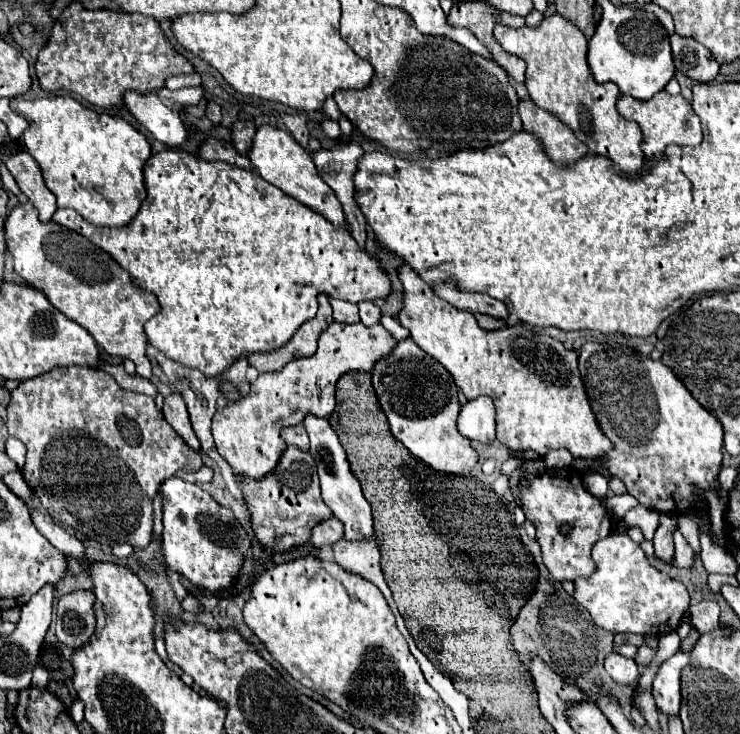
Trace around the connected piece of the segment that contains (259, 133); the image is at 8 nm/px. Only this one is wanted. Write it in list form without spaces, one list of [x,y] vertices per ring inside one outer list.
[[[264,124],[256,130],[252,148],[248,152],[248,158],[254,166],[254,170],[270,184],[278,186],[280,190],[284,190],[288,196],[296,198],[298,202],[310,206],[312,210],[320,212],[326,220],[330,220],[334,226],[342,226],[346,222],[346,216],[342,212],[342,204],[338,202],[336,194],[332,192],[332,188],[318,176],[316,166],[310,158],[310,154],[294,140],[294,136],[278,126],[270,126]]]

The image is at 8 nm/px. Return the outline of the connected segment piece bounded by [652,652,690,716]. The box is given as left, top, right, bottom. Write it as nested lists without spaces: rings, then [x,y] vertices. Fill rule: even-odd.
[[[676,652],[668,658],[652,684],[652,694],[656,698],[656,706],[666,716],[678,716],[680,710],[680,670],[690,662],[688,654]]]

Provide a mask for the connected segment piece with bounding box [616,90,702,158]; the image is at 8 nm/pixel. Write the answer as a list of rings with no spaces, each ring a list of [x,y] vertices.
[[[662,90],[650,100],[634,100],[632,96],[622,94],[616,102],[616,108],[622,118],[632,120],[640,126],[640,130],[644,134],[642,150],[644,150],[646,158],[662,154],[666,150],[666,146],[670,146],[670,144],[676,144],[676,146],[700,146],[702,144],[700,118],[694,114],[692,104],[688,100],[684,100],[680,94],[672,96],[666,90]]]

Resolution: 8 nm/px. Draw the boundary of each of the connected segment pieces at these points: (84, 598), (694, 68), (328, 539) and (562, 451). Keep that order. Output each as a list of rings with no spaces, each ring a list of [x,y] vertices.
[[[84,590],[60,598],[56,608],[56,636],[64,646],[78,650],[92,638],[96,626],[94,602],[94,594]]]
[[[678,34],[670,36],[672,56],[676,68],[696,82],[712,82],[720,70],[720,64],[710,56],[710,50],[696,42],[694,38],[682,38]]]
[[[332,516],[330,520],[314,526],[310,544],[312,544],[314,548],[318,548],[318,546],[322,546],[322,544],[334,544],[334,542],[338,542],[342,536],[344,536],[344,526],[342,526],[342,522],[340,522],[338,518]]]
[[[558,448],[552,450],[544,456],[546,460],[546,468],[548,470],[560,470],[560,468],[568,468],[572,464],[572,456],[566,452],[566,448]]]

